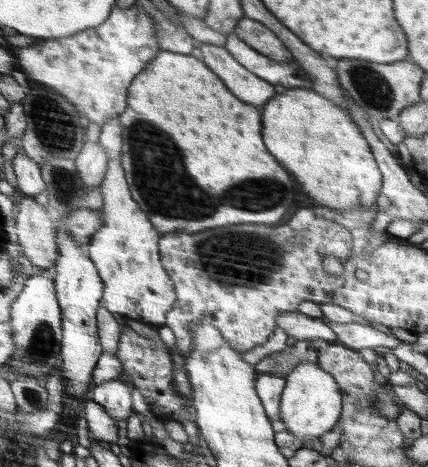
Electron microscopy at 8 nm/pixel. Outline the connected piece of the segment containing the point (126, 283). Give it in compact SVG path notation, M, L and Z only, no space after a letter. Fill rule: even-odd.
M120 117L110 119L102 126L101 144L111 156L111 167L102 184L104 196L105 227L94 237L87 248L91 259L98 264L106 282L102 307L124 317L160 327L165 325L169 313L179 301L174 279L171 279L162 260L161 239L163 234L155 227L146 211L134 199L134 192L126 175L121 157L124 156L123 124Z

